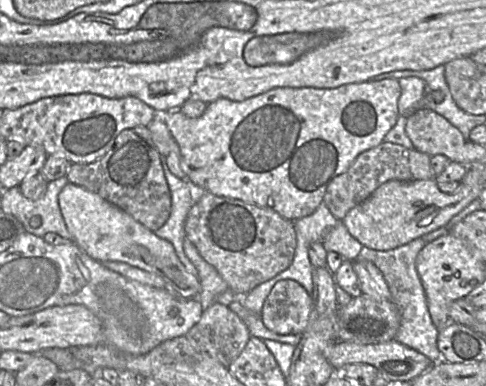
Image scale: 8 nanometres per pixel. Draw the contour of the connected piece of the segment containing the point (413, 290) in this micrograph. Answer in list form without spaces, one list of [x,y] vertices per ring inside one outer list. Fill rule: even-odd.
[[[419,237],[402,246],[386,251],[373,250],[363,246],[356,260],[372,262],[381,271],[387,282],[392,301],[400,312],[400,325],[393,340],[424,354],[435,364],[443,361],[441,352],[437,347],[439,330],[432,322],[425,291],[416,269],[417,256],[426,244],[426,241]]]

